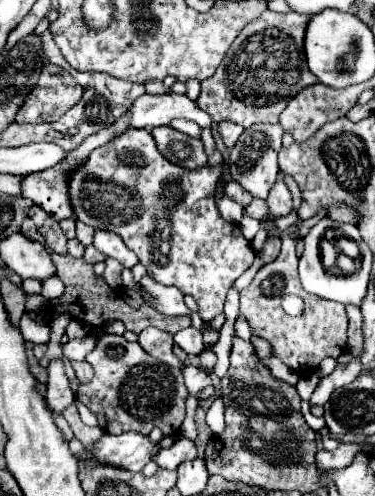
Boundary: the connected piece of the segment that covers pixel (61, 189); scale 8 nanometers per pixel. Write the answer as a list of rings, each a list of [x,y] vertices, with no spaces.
[[[127,111],[123,117],[119,117],[117,123],[113,123],[111,127],[105,127],[103,131],[99,131],[99,133],[87,137],[81,147],[77,147],[75,151],[67,153],[67,159],[65,159],[63,163],[55,165],[53,169],[45,169],[45,171],[41,171],[41,173],[23,175],[23,181],[21,181],[21,195],[27,197],[27,199],[31,199],[33,203],[37,203],[39,207],[43,207],[55,221],[61,221],[61,219],[67,219],[67,217],[75,219],[73,209],[71,209],[71,203],[69,203],[69,193],[67,193],[67,177],[69,177],[69,173],[71,173],[77,165],[81,165],[81,163],[89,157],[89,153],[91,153],[93,149],[97,149],[97,147],[101,147],[103,143],[111,141],[111,139],[113,139],[113,133],[117,133],[117,129],[125,129],[125,117],[129,117],[129,111]]]

